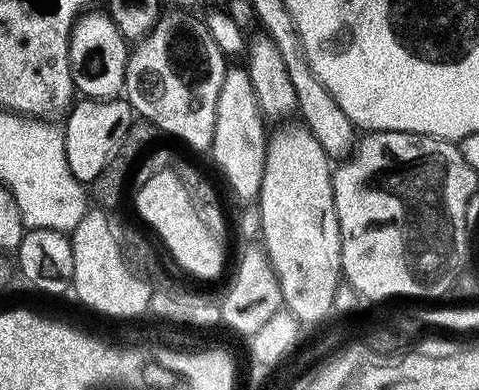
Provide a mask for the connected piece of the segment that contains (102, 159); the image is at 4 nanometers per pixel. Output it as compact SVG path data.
M124 98L113 100L79 99L71 107L64 120L64 154L68 158L68 170L84 186L89 185L108 166L114 151L120 146L128 126L136 119L136 113Z

